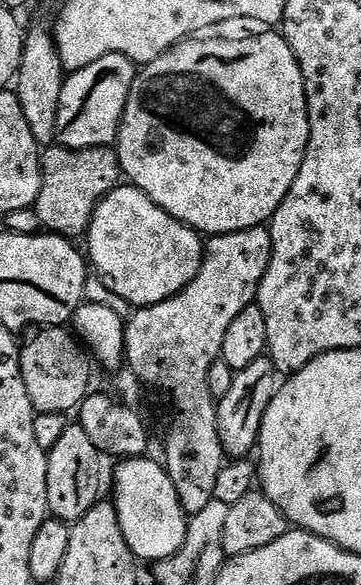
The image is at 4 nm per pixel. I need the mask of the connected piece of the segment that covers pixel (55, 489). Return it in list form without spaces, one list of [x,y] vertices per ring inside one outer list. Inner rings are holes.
[[[78,424],[68,425],[65,436],[57,440],[47,455],[47,508],[59,521],[68,524],[80,522],[100,501],[99,459],[101,453],[89,440],[88,433]]]

